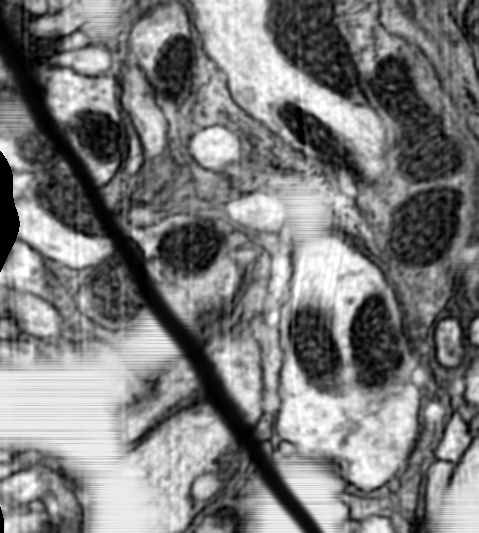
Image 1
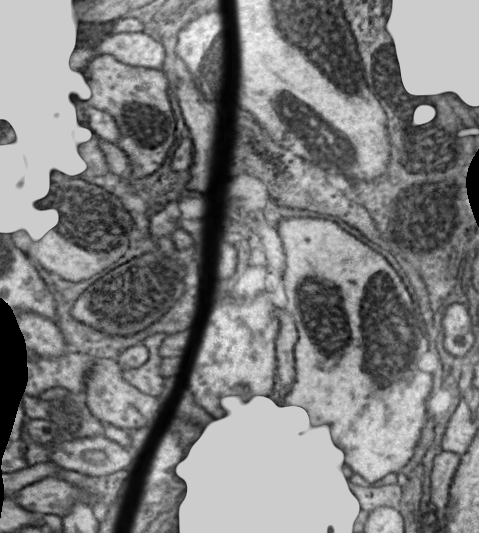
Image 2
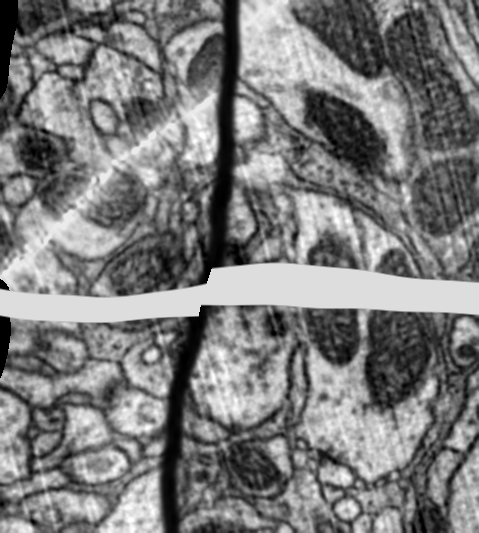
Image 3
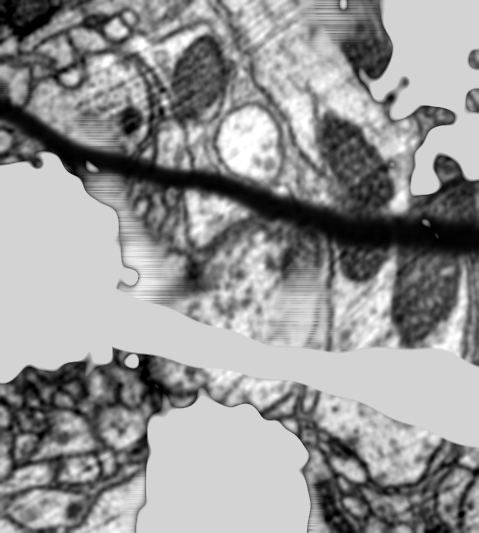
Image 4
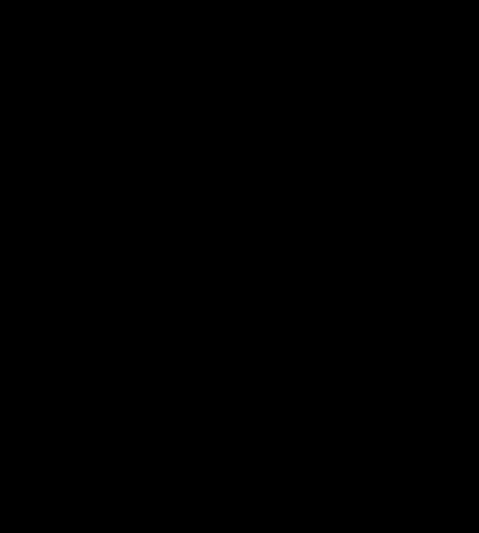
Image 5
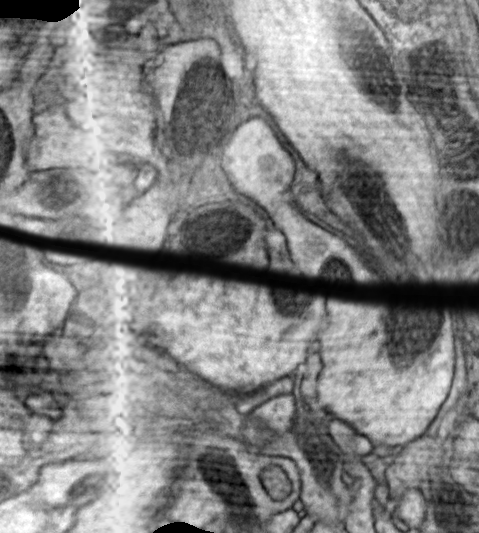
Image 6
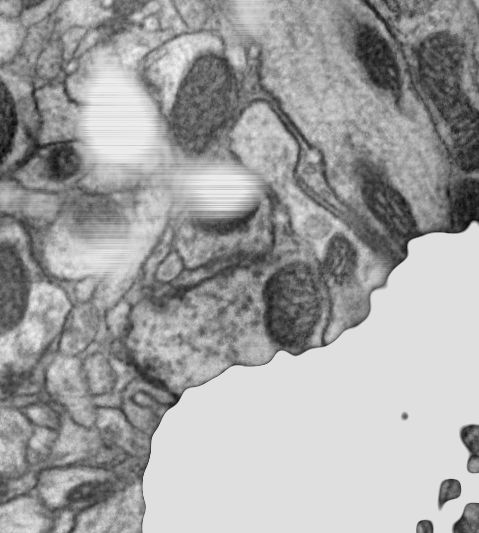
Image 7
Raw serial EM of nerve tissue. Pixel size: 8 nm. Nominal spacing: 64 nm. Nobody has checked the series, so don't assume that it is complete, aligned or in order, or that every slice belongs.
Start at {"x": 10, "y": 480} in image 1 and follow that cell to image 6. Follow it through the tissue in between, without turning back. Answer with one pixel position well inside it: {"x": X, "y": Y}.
{"x": 70, "y": 484}

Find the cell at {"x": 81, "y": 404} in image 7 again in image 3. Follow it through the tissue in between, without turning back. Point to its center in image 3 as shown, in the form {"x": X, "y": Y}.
{"x": 65, "y": 354}

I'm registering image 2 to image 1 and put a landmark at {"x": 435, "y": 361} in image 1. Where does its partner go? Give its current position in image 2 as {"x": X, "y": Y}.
{"x": 443, "y": 346}

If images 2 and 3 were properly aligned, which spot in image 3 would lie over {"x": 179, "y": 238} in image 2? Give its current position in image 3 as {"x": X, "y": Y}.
{"x": 182, "y": 205}

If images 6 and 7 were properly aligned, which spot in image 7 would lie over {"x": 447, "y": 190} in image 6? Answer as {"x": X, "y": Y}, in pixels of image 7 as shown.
{"x": 450, "y": 179}

